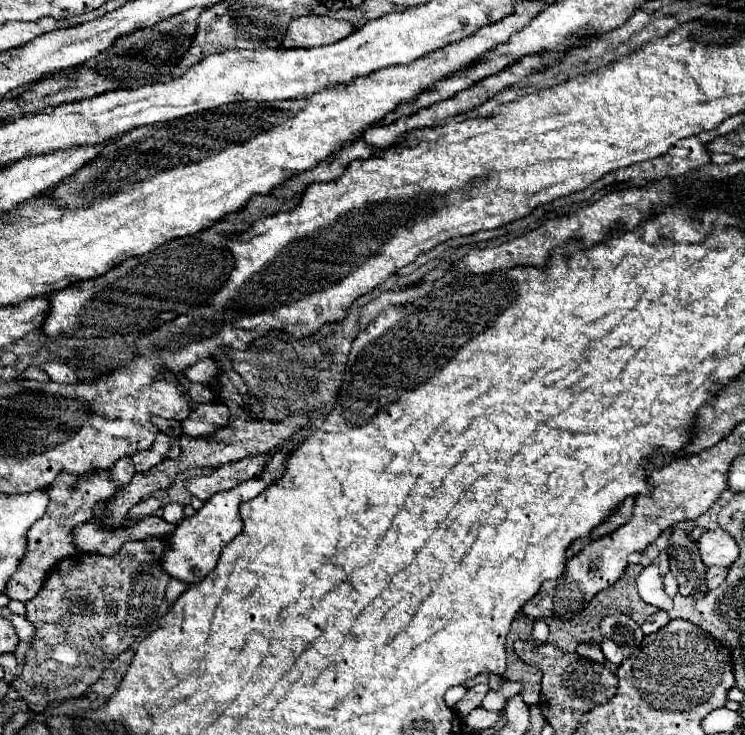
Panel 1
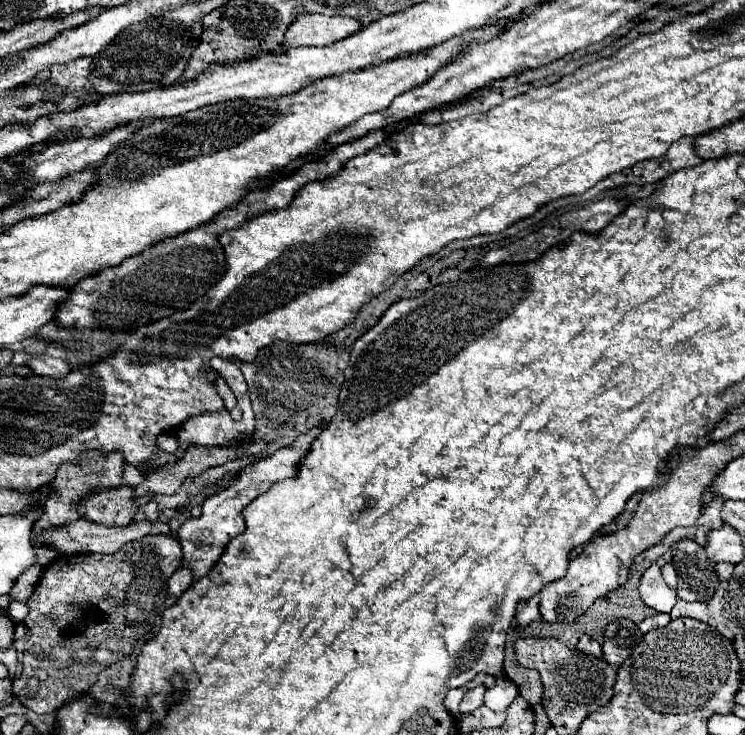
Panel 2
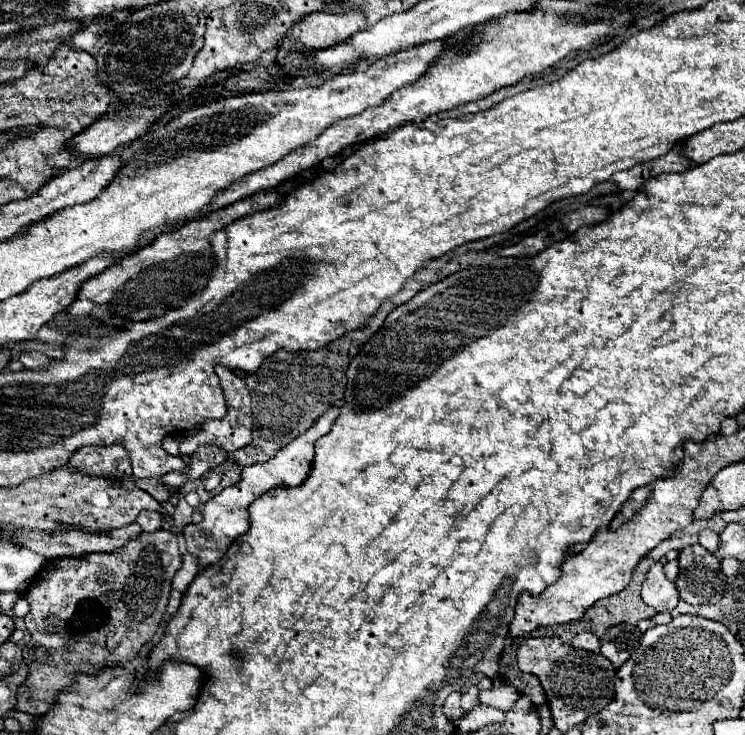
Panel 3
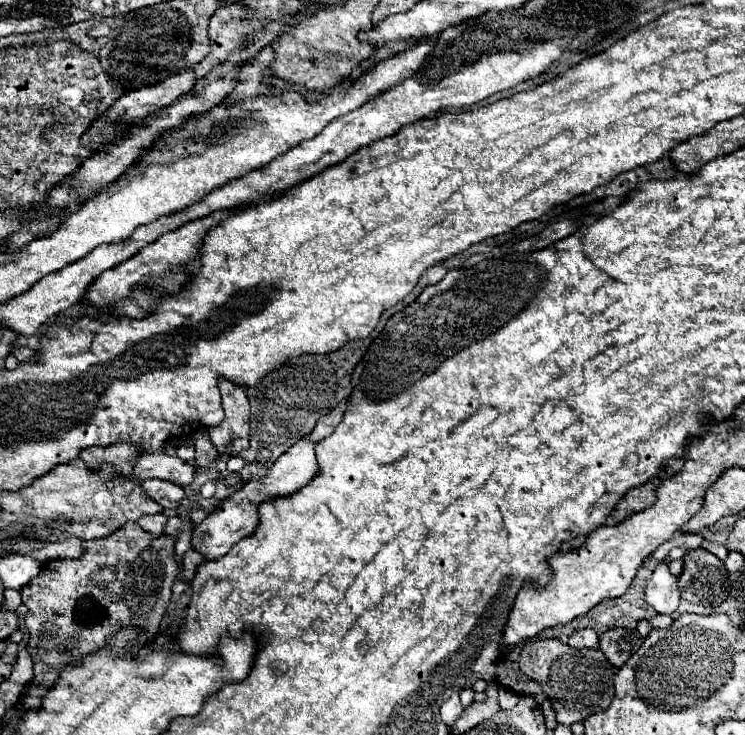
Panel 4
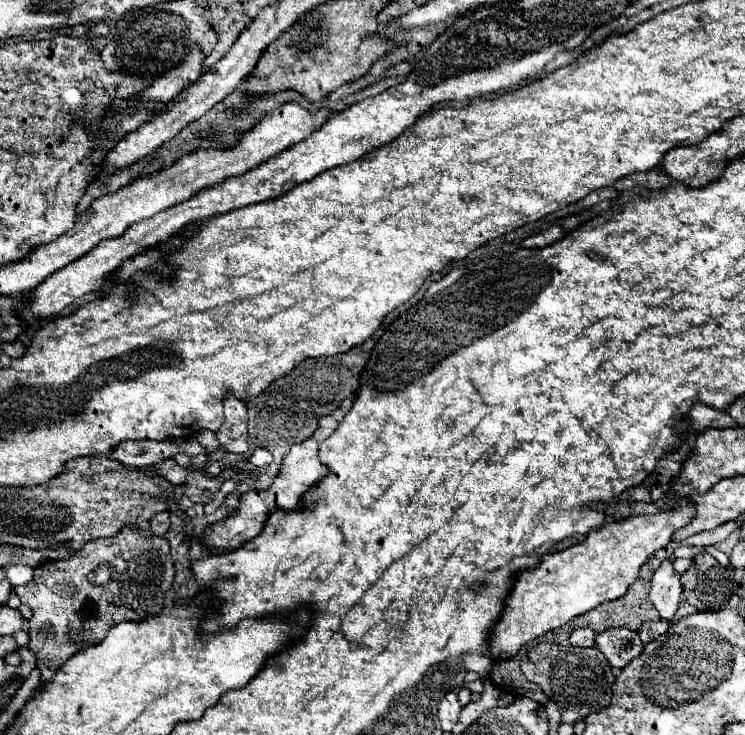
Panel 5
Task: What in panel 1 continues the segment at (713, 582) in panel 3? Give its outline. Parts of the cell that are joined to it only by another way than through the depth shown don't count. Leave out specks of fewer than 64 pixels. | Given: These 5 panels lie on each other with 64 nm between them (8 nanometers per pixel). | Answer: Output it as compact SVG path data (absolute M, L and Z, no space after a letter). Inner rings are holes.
M674 532L670 536L670 570L678 578L680 596L702 596L706 592L704 576L706 566L700 560L696 542L686 536L686 532Z

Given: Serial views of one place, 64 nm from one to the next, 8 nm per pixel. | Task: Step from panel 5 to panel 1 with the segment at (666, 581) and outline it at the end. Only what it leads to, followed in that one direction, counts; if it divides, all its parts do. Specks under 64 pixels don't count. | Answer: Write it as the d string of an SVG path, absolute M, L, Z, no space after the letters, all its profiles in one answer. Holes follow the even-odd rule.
M650 564L642 570L642 574L638 576L638 592L640 598L660 610L670 610L672 608L672 598L664 592L664 584L662 584L662 576L656 564Z

